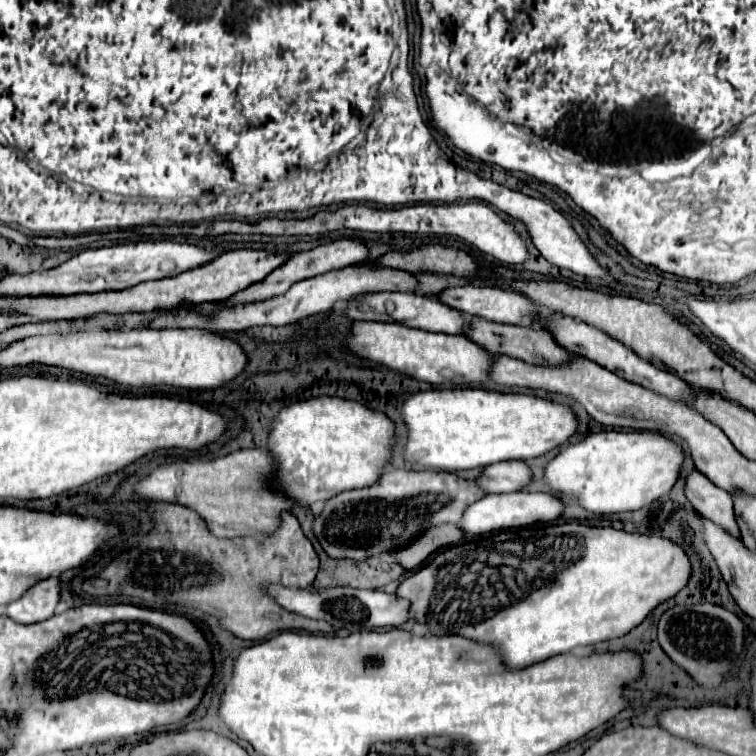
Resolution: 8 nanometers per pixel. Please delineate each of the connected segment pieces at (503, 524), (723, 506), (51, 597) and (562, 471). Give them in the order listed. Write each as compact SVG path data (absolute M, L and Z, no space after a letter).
M517 491L517 493L499 493L499 495L485 495L477 503L465 509L459 529L465 535L479 535L489 531L503 531L511 527L523 527L531 523L547 523L561 515L563 505L557 497L549 493L529 493L529 491Z
M693 469L689 473L687 483L685 483L685 495L689 503L695 507L695 511L715 521L729 533L739 535L739 527L733 515L731 495L725 489L715 487L709 479L705 479L705 475L699 473L699 469Z
M47 577L35 583L21 599L13 601L5 609L5 617L17 623L39 623L53 615L59 601L59 579Z
M599 431L565 447L543 469L543 481L559 495L577 501L589 513L609 515L633 511L665 495L679 477L683 451L659 433Z

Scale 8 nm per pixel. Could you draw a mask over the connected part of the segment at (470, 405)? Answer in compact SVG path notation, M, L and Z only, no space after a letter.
M435 389L407 397L401 409L407 427L403 459L441 471L485 467L495 461L531 459L565 443L577 429L575 415L533 395L513 395L485 389Z

